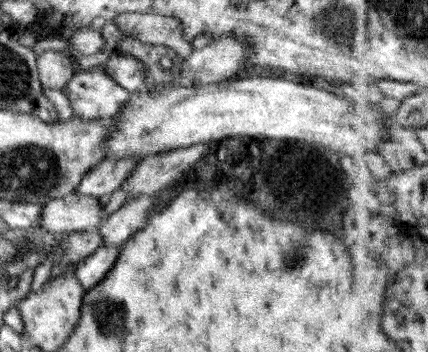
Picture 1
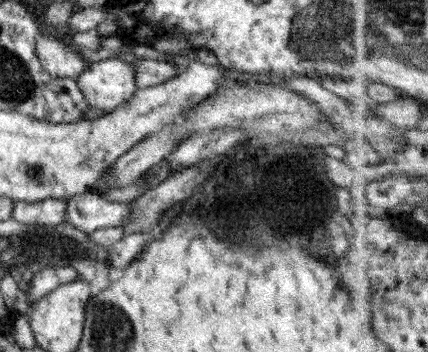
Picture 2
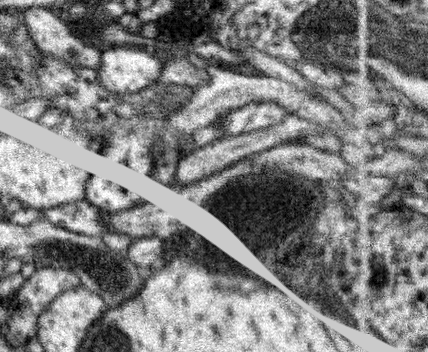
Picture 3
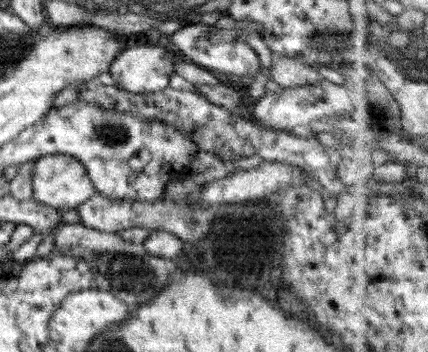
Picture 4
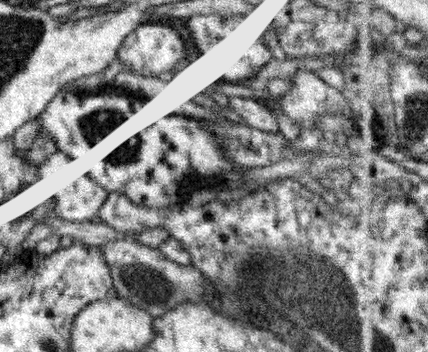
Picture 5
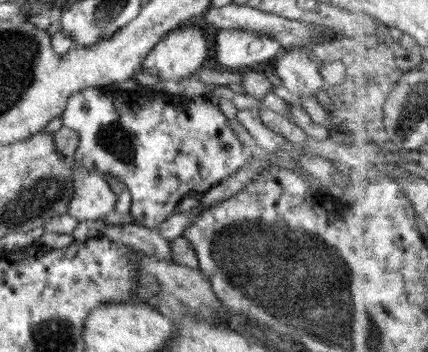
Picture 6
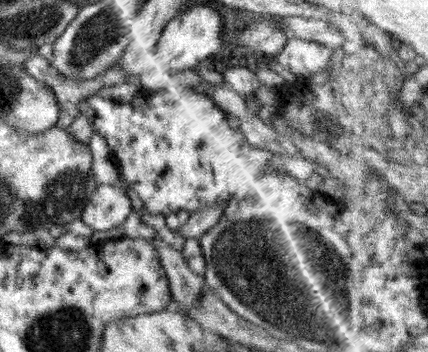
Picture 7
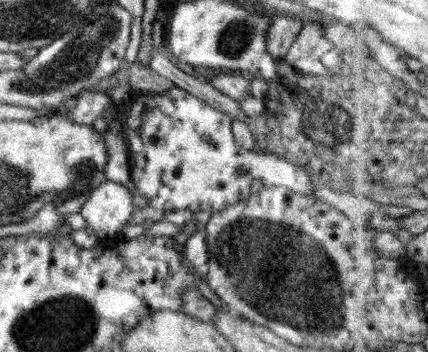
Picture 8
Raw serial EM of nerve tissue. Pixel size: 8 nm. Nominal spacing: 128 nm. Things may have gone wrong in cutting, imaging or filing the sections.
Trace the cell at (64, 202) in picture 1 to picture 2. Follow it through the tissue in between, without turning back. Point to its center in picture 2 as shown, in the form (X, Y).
(88, 212)

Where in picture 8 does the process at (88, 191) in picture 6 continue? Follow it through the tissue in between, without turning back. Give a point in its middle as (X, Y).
(109, 208)

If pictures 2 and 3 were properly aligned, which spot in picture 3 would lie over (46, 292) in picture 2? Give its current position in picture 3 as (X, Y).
(44, 295)

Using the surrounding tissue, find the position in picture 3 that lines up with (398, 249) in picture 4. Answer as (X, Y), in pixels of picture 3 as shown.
(403, 241)

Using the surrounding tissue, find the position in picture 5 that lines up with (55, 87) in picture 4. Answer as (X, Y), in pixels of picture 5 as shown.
(47, 78)

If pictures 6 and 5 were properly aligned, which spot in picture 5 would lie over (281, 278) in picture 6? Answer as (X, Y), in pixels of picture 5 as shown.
(291, 290)

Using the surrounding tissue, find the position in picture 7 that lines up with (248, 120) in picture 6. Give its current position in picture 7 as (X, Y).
(245, 116)

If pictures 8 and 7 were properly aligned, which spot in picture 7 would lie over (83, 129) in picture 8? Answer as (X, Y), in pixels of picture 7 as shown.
(86, 133)

